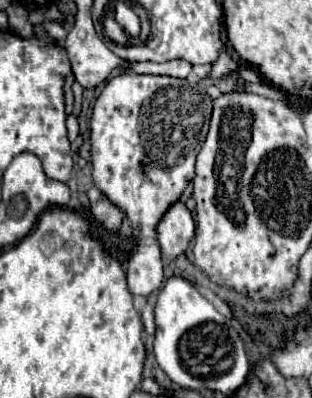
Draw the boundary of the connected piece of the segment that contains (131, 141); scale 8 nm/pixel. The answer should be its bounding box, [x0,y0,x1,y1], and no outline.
[91,71,211,295]

